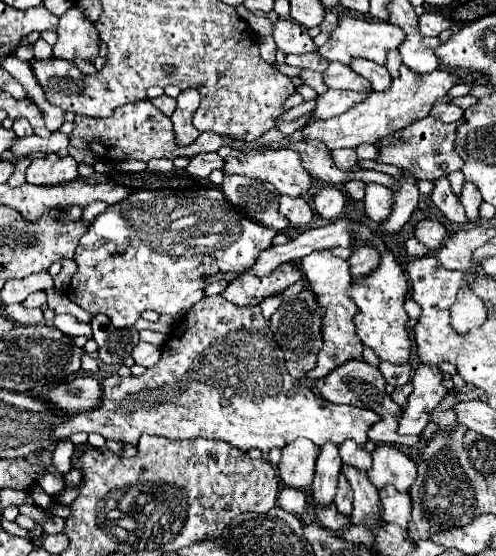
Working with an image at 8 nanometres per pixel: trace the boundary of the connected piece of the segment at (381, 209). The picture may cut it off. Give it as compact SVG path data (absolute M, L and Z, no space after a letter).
M367 182L365 184L365 212L367 216L381 224L389 214L391 214L391 206L393 206L393 192L387 190L387 186L379 186L375 182Z

